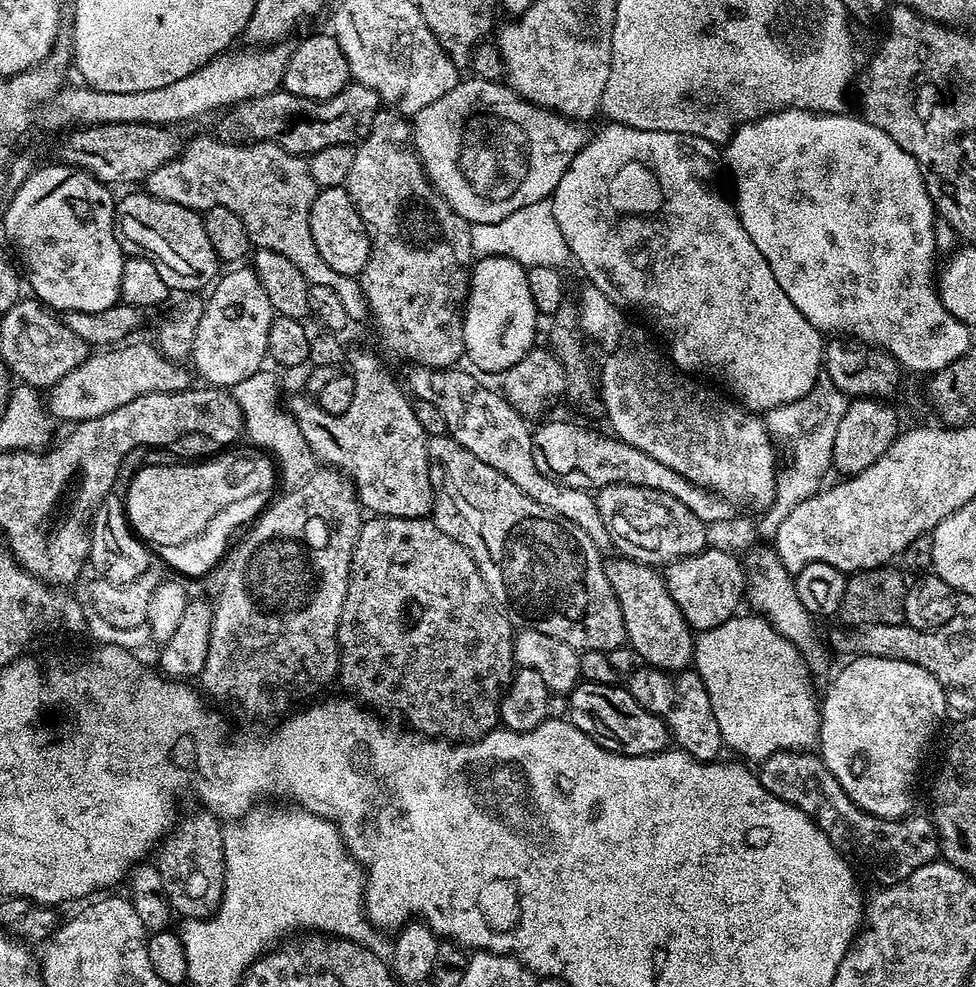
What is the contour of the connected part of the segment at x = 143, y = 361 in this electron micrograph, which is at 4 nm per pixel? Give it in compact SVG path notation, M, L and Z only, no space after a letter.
M132 343L109 347L99 353L101 356L89 355L87 360L83 360L78 367L70 370L70 374L66 374L59 382L53 384L46 396L46 407L49 413L57 421L83 422L98 418L110 410L118 410L118 406L126 406L126 402L134 402L134 398L142 398L147 392L181 392L182 389L189 387L187 367L184 369L184 366L177 361L167 360L160 353L159 348L151 343L148 343L149 345Z

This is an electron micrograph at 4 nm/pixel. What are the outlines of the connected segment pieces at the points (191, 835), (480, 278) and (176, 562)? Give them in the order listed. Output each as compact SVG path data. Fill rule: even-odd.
M199 811L181 815L154 852L156 869L162 874L162 890L173 913L185 920L207 920L213 916L220 909L224 893L222 824L213 812Z
M486 256L472 266L468 299L462 308L464 350L473 369L502 374L537 343L538 313L530 298L528 269L505 256Z
M271 483L265 489L257 490L256 493L247 493L242 497L236 497L236 500L228 501L228 504L220 505L220 508L216 509L216 512L209 516L208 520L201 524L196 532L182 540L165 543L164 541L152 540L152 537L149 537L145 543L155 555L157 553L176 571L186 576L202 576L208 573L220 558L223 559L227 553L228 540L232 532L238 526L244 523L247 525L257 518L268 506L275 490L275 484Z

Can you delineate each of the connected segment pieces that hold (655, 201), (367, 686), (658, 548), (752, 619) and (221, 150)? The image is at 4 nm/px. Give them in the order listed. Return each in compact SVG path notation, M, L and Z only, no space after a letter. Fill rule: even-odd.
M611 122L605 125L605 128L593 140L591 137L585 143L583 150L572 160L566 174L562 174L556 191L550 197L554 218L558 218L558 230L562 230L562 238L566 238L571 259L577 260L581 270L592 279L589 280L591 287L607 289L609 280L616 287L615 295L625 305L637 304L646 315L656 319L656 324L662 331L672 332L670 359L681 372L696 374L696 371L701 368L702 371L717 376L733 392L729 393L748 411L767 414L771 408L789 404L805 396L822 375L825 337L817 328L810 326L810 322L806 322L806 318L798 314L798 306L794 306L794 302L790 302L790 298L782 294L782 286L778 286L766 258L762 258L750 234L746 234L740 221L739 211L734 207L733 201L729 197L728 201L715 188L716 160L718 164L717 145L710 143L706 138L687 136L677 132L638 130L625 124Z
M373 515L360 525L356 549L352 555L352 569L346 590L346 602L342 606L342 618L336 631L336 643L340 649L339 683L344 683L369 709L389 708L401 712L408 719L407 727L423 735L443 738L453 742L478 740L497 727L500 715L500 697L514 675L512 644L514 624L502 611L486 586L472 553L460 543L455 535L443 532L432 518L402 518L401 516Z
M607 485L595 493L595 501L598 514L611 540L611 547L620 551L621 557L629 560L637 560L640 564L653 566L667 566L675 560L681 560L687 556L693 556L703 552L709 547L709 529L699 520L694 511L688 510L674 497L660 490L646 489L644 486L634 485Z
M737 614L732 616L720 626L712 627L706 632L699 633L693 641L693 667L694 670L702 678L703 685L706 686L707 693L710 697L710 704L713 707L714 718L718 721L719 729L722 730L725 745L730 749L734 748L742 755L762 762L769 757L770 754L782 751L807 751L811 749L818 741L820 735L820 700L818 692L814 688L814 674L808 665L807 660L801 654L797 647L794 646L786 637L781 635L779 631L768 620L765 620L758 614L752 616L743 616Z
M212 136L198 137L189 148L187 145L175 160L151 172L146 181L148 195L166 202L174 202L178 206L186 206L201 214L214 206L226 206L226 210L234 210L234 214L242 218L256 248L274 250L274 254L283 254L285 258L290 258L290 262L294 262L294 266L302 270L309 284L330 286L330 290L338 294L349 321L367 321L370 313L359 279L355 276L338 274L338 270L334 270L326 263L326 258L322 258L322 254L318 254L318 246L314 246L314 238L310 234L310 210L318 189L310 174L308 160L303 156L295 156L282 146L271 144L269 140L229 142Z

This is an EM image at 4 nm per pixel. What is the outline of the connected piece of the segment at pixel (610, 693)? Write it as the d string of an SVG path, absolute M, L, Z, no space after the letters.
M584 680L572 689L568 706L572 724L593 740L599 740L605 748L615 749L619 745L630 756L654 756L669 747L670 733L664 719L643 708L627 687Z

